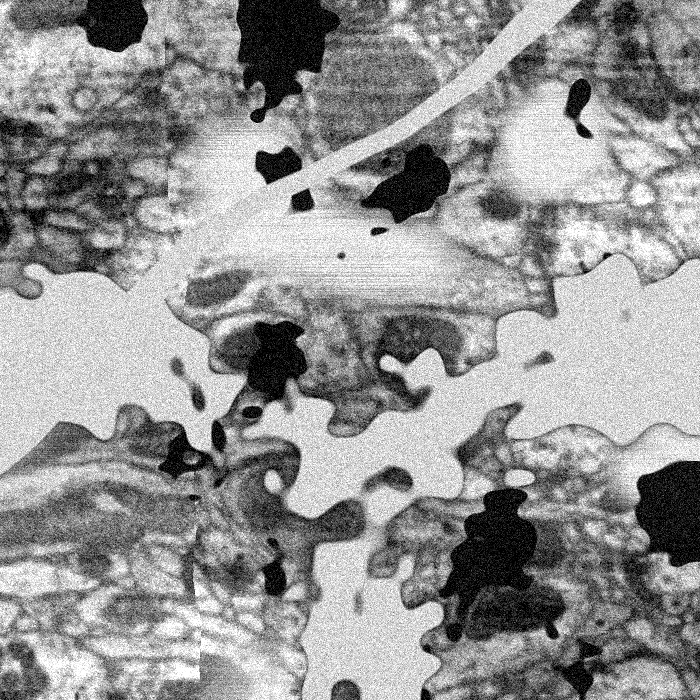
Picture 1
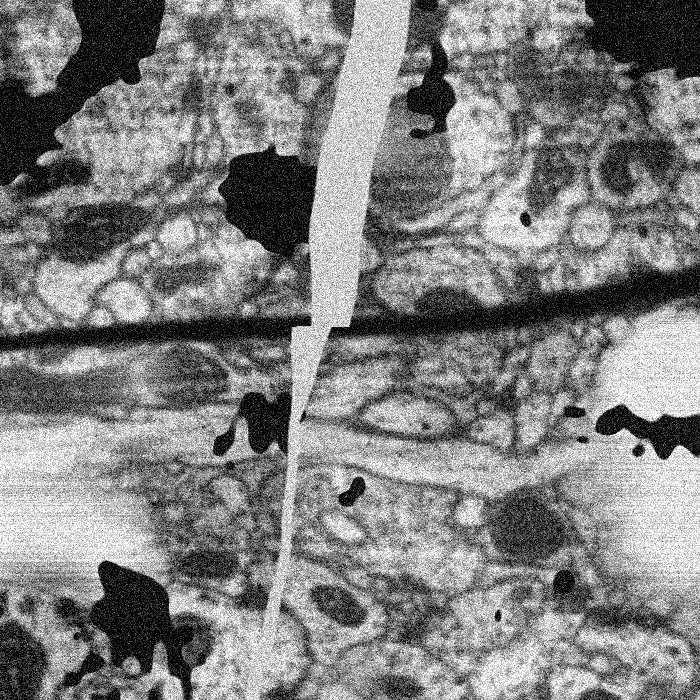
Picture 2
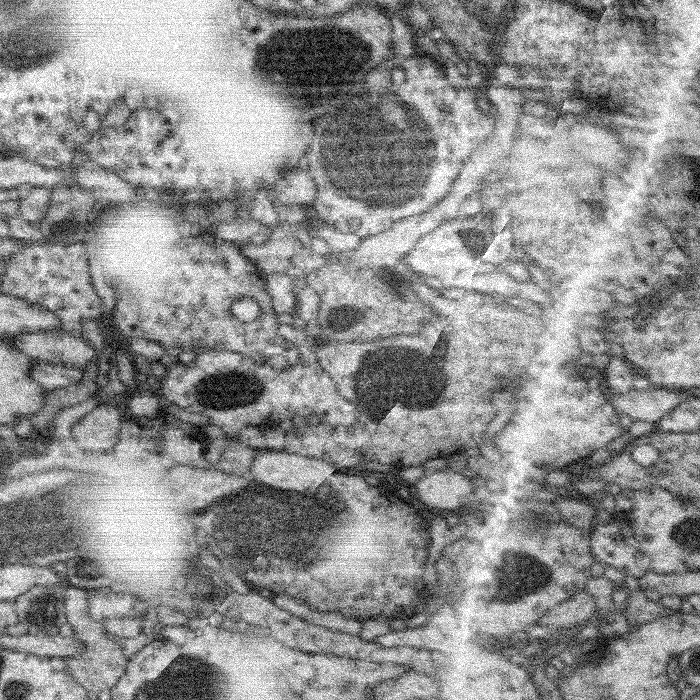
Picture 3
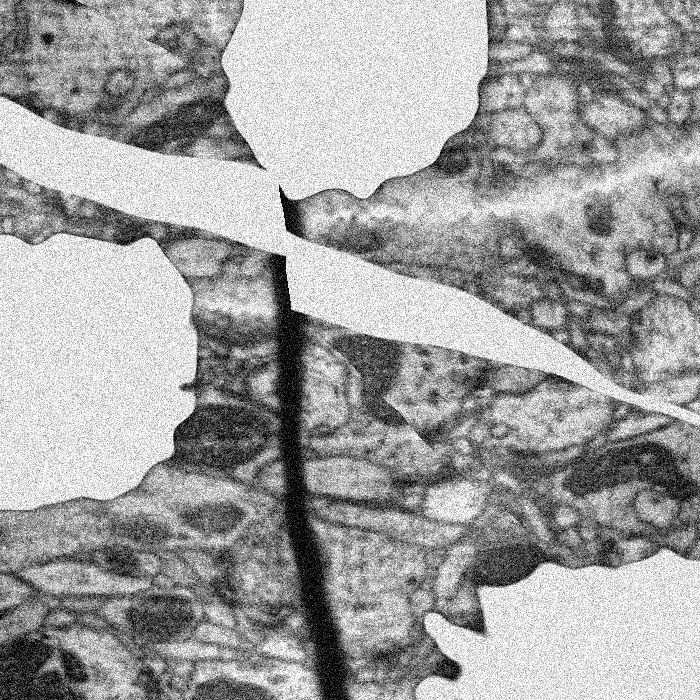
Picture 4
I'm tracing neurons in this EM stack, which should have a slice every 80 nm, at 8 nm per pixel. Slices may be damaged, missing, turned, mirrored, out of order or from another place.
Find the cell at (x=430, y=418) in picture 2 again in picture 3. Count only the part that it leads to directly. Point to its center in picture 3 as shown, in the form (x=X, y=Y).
(x=281, y=469)

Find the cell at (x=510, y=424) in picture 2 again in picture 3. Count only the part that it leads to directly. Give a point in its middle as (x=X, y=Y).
(x=443, y=492)

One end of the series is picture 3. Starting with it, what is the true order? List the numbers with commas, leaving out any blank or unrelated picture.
3, 1, 4, 2

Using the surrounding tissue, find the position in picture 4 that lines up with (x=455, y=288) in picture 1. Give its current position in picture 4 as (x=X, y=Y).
(x=418, y=240)

